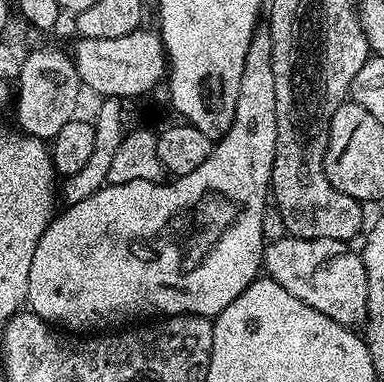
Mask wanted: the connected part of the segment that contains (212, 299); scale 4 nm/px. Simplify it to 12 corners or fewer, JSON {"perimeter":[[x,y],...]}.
{"perimeter":[[269,30],[204,165],[59,210],[26,303],[70,333],[216,317],[263,270]]}

